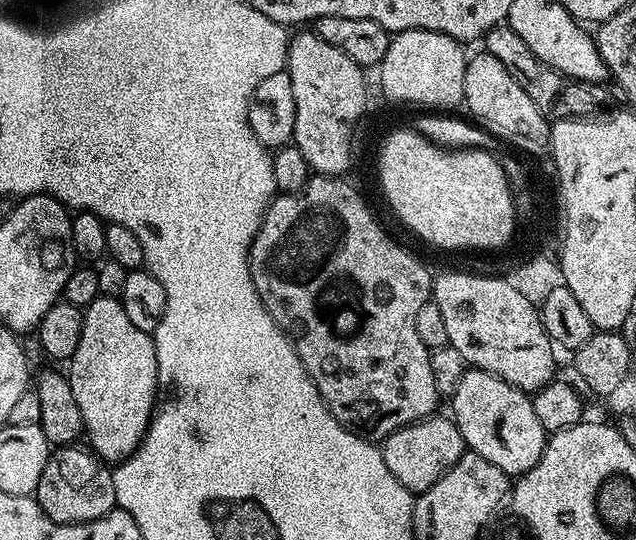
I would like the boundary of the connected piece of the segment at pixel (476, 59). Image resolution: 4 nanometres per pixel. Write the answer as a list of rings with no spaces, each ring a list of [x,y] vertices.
[[[487,53],[471,56],[464,78],[463,106],[473,120],[489,135],[497,140],[505,139],[512,147],[525,151],[528,155],[545,154],[548,151],[549,120],[544,120],[545,112],[530,97],[526,97],[526,89],[510,77],[506,65],[496,57]]]

